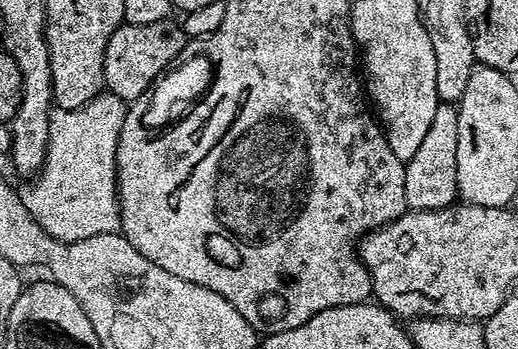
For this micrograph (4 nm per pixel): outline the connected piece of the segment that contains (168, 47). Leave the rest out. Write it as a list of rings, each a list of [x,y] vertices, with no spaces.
[[[170,19],[159,23],[130,25],[123,23],[114,31],[103,59],[105,89],[108,92],[114,93],[120,101],[133,103],[136,97],[144,98],[152,90],[158,78],[186,52],[184,28],[178,22],[176,25],[175,21]]]

